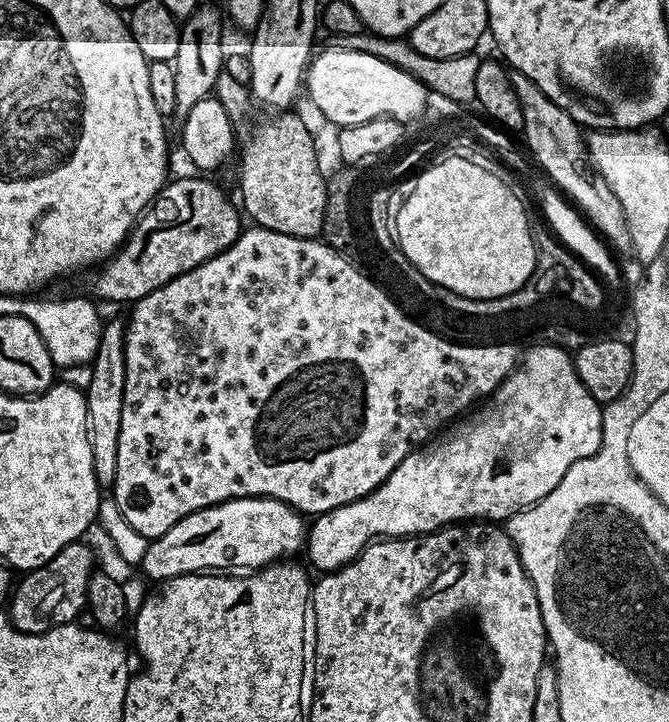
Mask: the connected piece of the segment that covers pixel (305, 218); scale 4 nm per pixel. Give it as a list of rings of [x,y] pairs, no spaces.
[[[284,110],[269,115],[272,117],[262,121],[245,138],[241,148],[239,145],[239,203],[253,225],[310,240],[319,237],[324,230],[328,180],[320,173],[316,140],[307,122],[294,113]]]

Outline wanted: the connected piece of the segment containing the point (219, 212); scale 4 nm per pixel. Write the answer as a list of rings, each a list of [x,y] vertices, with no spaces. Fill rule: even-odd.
[[[192,174],[196,176],[184,176],[181,180],[175,180],[175,178],[169,179],[163,190],[156,195],[156,199],[152,201],[151,204],[148,205],[146,211],[141,215],[140,219],[136,221],[134,227],[132,227],[131,232],[128,234],[127,240],[124,241],[123,245],[116,249],[114,255],[107,261],[106,266],[108,268],[101,267],[96,277],[92,280],[92,292],[91,295],[93,297],[99,298],[101,301],[109,300],[112,304],[125,304],[125,306],[131,305],[133,302],[137,300],[141,300],[142,298],[146,298],[146,294],[150,294],[154,290],[158,290],[162,286],[166,286],[166,282],[170,282],[174,278],[178,278],[182,274],[186,274],[190,270],[194,270],[198,267],[199,264],[205,264],[210,258],[214,258],[217,254],[219,254],[222,250],[226,250],[230,245],[232,245],[237,238],[239,238],[242,231],[242,223],[240,224],[240,216],[242,220],[242,212],[239,207],[234,203],[232,205],[232,200],[227,196],[226,193],[223,192],[222,189],[219,188],[218,185],[215,184],[212,180],[203,180],[203,175],[200,174]]]

